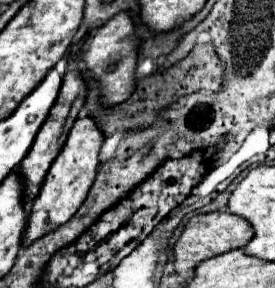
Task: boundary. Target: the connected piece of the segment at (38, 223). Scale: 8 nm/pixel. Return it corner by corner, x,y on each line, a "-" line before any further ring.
78,118
74,122
74,128
70,130
62,152
56,156
56,160
52,162
52,166
46,174
40,194
32,202
32,210
26,220
26,230
22,236
22,246
30,246
34,240
42,238
44,234
54,232
56,228
66,224
76,214
76,210
86,200
86,194
96,178
98,152
100,152
102,142
104,142
104,136
92,118

